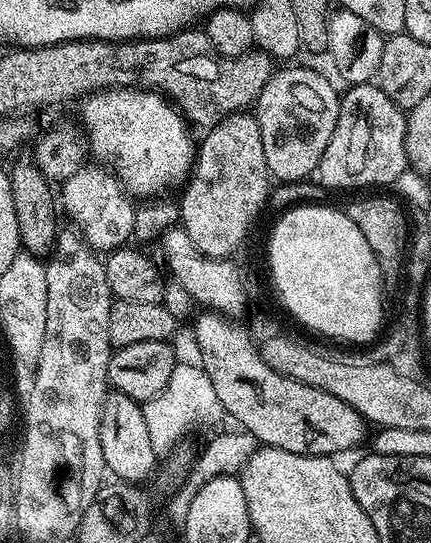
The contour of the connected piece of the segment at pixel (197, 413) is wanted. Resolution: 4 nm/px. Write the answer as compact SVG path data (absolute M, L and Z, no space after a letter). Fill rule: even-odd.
M179 361L174 367L172 376L168 380L168 384L156 395L152 400L141 403L145 423L148 426L149 439L152 440L152 448L156 452L170 449L182 436L189 426L200 421L201 418L209 416L213 410L219 409L216 400L216 388L212 388L212 380L208 380L208 376L202 371L201 365L190 362Z

